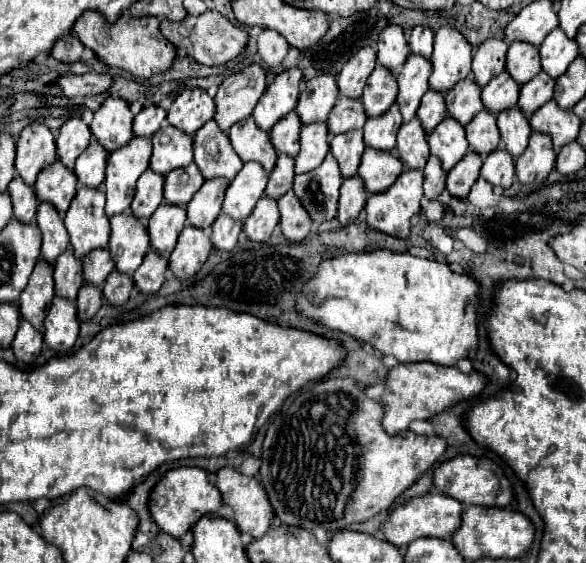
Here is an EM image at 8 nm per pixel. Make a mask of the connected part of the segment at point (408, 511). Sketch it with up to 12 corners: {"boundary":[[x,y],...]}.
{"boundary":[[442,493],[412,497],[382,521],[384,539],[448,539],[462,505]]}

